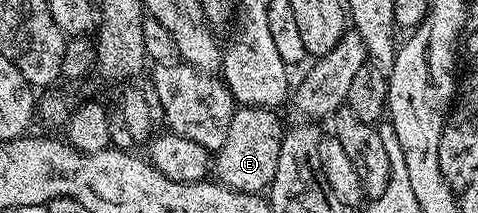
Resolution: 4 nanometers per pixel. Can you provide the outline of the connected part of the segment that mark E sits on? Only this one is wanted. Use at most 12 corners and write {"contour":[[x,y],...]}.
{"contour":[[236,106],[213,159],[218,182],[263,193],[285,127],[271,109]]}

